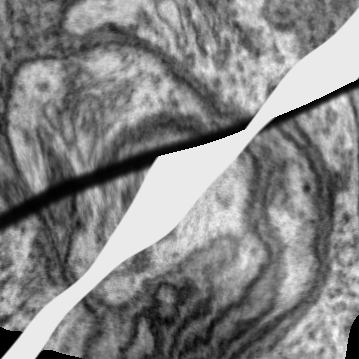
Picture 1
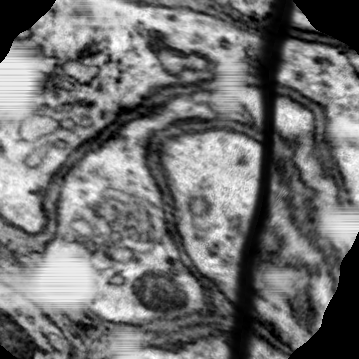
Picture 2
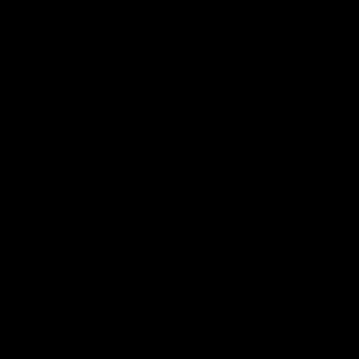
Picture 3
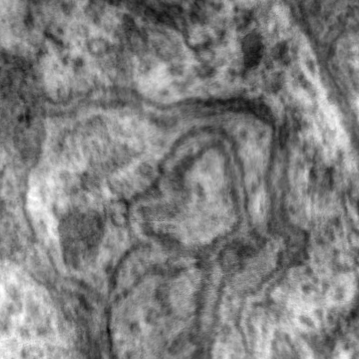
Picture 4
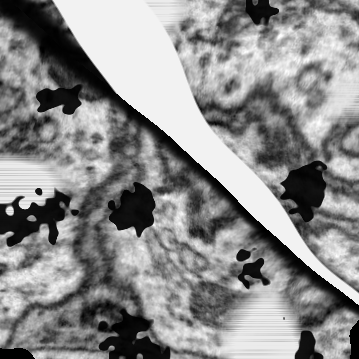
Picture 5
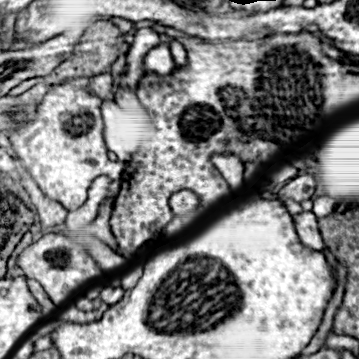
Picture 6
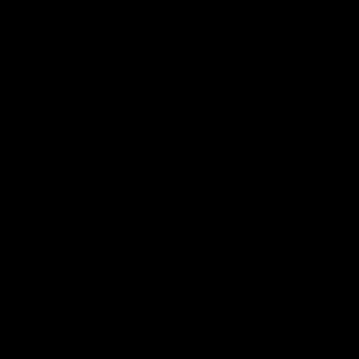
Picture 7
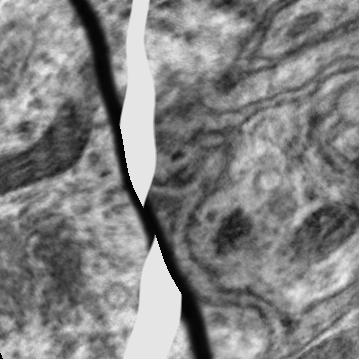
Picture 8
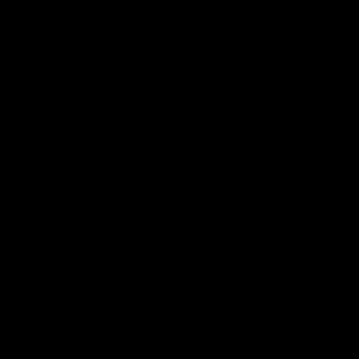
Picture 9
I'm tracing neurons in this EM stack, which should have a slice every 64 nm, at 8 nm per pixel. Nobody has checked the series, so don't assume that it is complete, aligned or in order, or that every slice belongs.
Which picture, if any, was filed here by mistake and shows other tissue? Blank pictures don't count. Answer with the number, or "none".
6

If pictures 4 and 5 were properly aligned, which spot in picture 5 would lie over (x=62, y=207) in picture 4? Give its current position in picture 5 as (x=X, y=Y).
(x=181, y=312)

